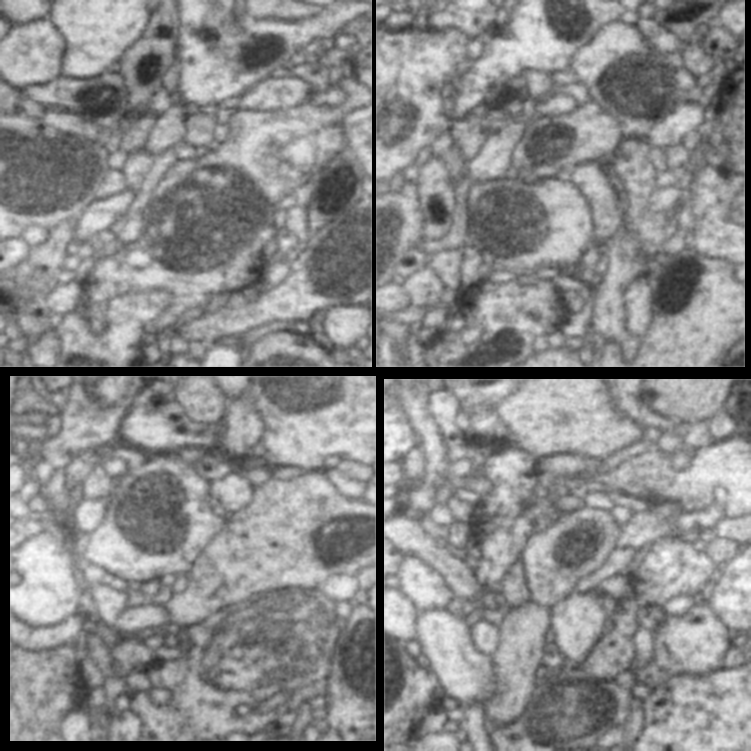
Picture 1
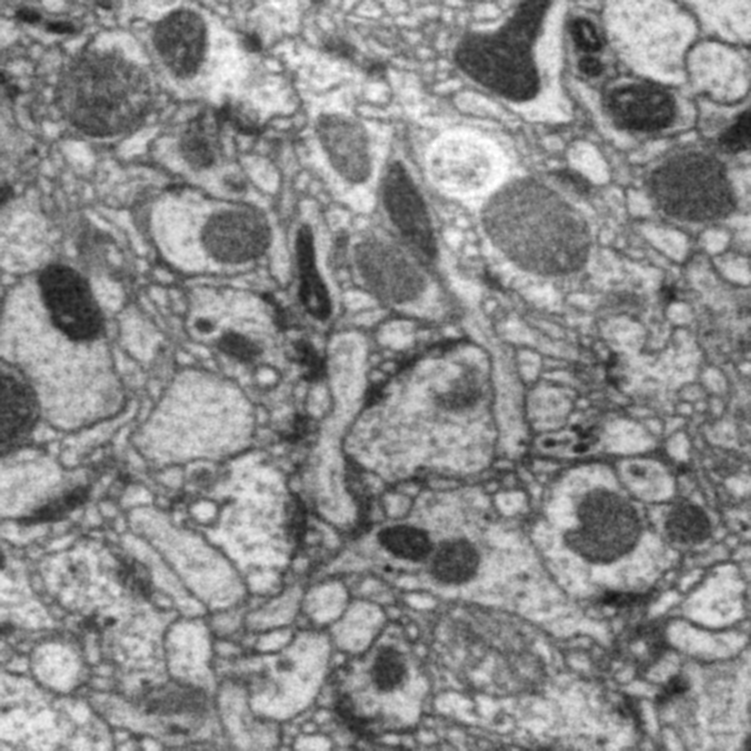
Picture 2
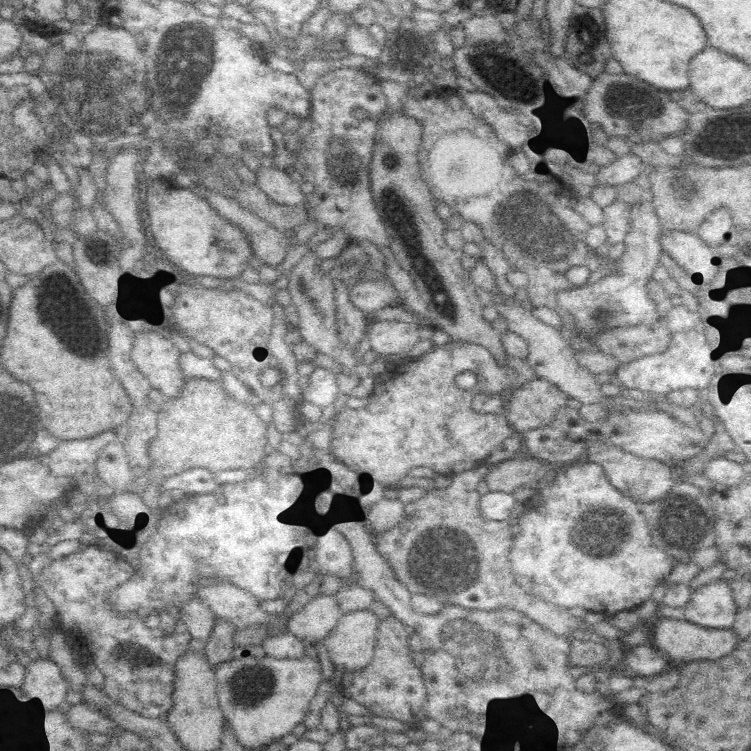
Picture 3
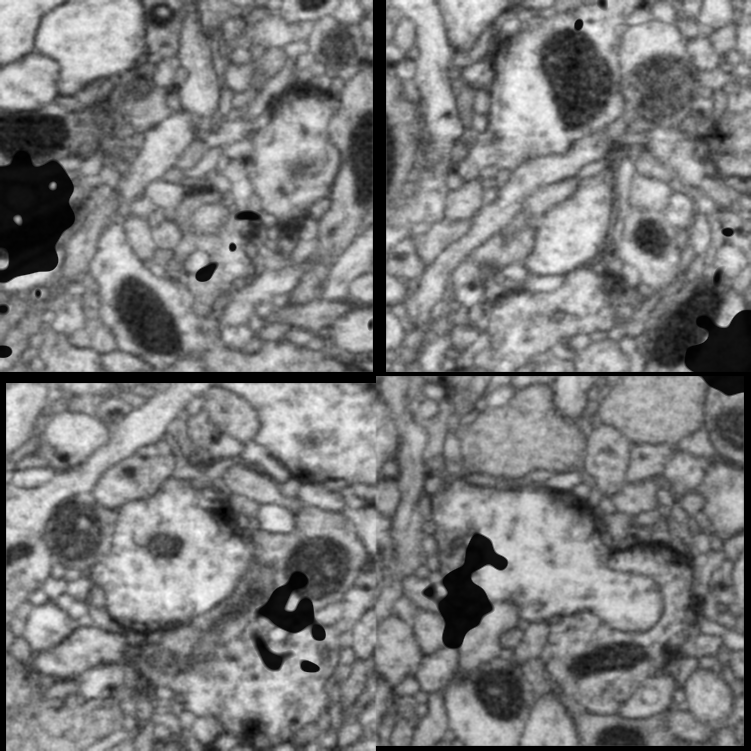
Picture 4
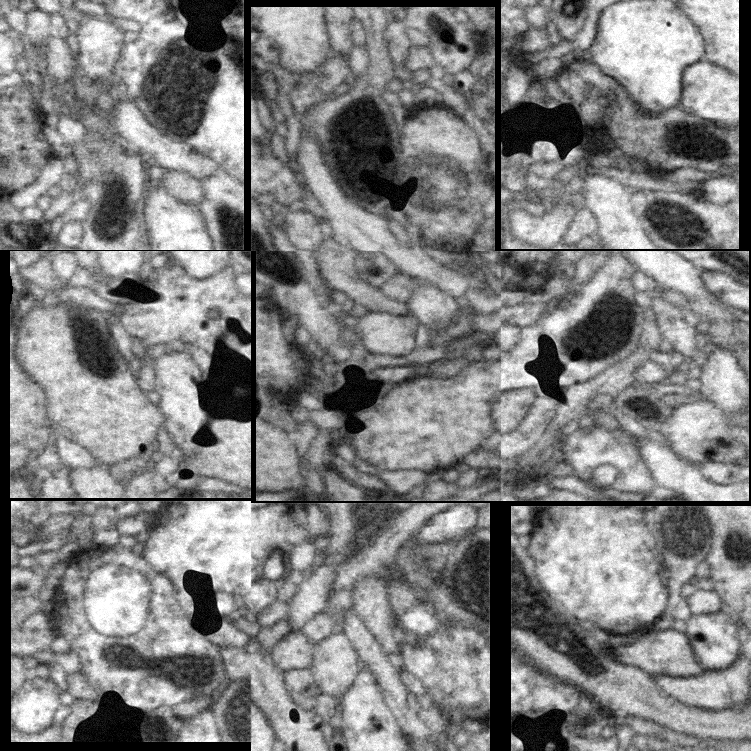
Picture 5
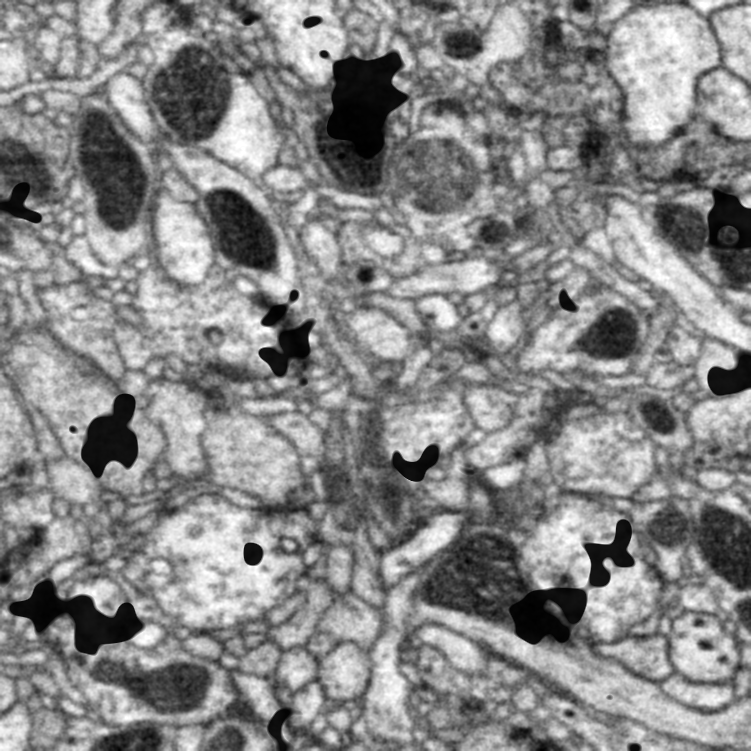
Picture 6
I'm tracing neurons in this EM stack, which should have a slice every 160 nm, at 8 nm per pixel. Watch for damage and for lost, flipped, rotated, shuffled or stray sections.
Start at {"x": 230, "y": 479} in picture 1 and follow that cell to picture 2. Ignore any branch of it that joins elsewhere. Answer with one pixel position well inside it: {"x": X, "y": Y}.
{"x": 510, "y": 503}

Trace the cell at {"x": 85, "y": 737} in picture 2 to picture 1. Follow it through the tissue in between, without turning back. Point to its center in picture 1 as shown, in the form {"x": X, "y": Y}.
{"x": 741, "y": 719}

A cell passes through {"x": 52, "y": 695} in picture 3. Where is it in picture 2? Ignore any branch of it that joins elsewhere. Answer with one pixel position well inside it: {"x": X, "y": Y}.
{"x": 57, "y": 665}

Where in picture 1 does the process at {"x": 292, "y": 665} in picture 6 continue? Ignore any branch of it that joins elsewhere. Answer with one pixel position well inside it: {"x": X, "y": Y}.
{"x": 425, "y": 589}

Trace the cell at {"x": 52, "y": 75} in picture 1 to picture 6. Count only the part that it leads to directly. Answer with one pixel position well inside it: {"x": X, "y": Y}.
{"x": 732, "y": 107}

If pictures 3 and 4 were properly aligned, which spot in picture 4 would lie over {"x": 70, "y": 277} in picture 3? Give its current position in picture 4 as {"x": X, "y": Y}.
{"x": 690, "y": 273}

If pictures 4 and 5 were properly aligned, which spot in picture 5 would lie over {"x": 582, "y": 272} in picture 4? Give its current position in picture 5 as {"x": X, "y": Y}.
{"x": 188, "y": 273}

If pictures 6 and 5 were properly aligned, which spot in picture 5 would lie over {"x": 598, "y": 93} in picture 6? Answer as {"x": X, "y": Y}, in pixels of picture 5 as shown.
{"x": 586, "y": 91}

